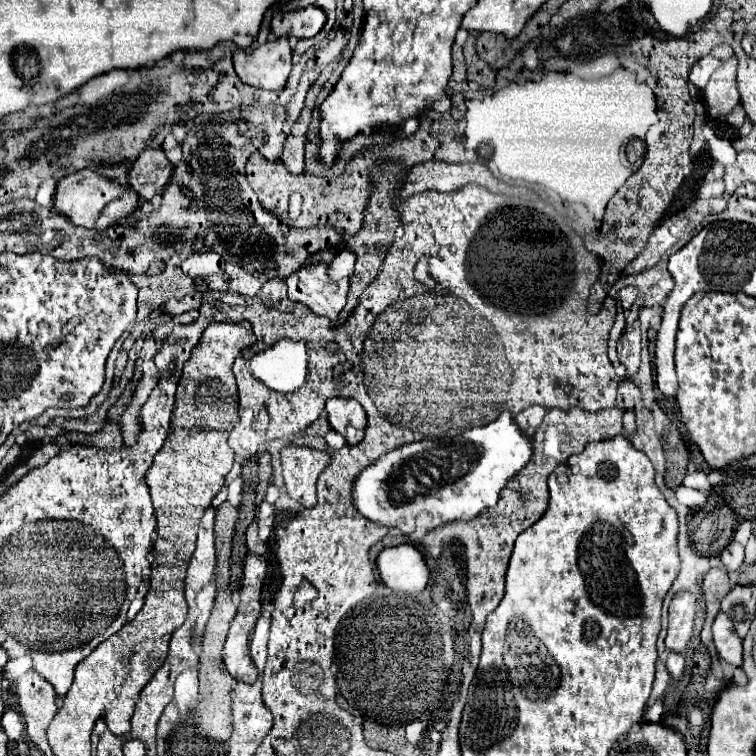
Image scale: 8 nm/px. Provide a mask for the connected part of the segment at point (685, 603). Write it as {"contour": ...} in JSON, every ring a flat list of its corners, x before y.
{"contour":[[676,592,670,602,670,624,666,636,666,648,672,652,684,652,692,634,696,612,696,598,690,592]]}

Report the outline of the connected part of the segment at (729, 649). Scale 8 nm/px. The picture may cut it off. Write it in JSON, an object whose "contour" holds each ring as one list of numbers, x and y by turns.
{"contour":[[718,612,714,624,712,624,712,632,714,632,714,644,720,652,720,656,732,664,732,666,742,666,742,640,736,636,732,620,724,614]]}

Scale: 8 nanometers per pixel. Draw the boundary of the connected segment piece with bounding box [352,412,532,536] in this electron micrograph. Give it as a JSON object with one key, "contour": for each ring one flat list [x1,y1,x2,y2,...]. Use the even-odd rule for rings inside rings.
{"contour":[[502,412,486,426,468,428,456,436,404,444,386,452,356,476,352,484,352,506,366,520,386,528,398,528,404,536,416,530,420,514,428,516,426,530,456,520,466,522,482,510,496,506,500,490,528,464,530,456,532,440,522,434,510,412]]}

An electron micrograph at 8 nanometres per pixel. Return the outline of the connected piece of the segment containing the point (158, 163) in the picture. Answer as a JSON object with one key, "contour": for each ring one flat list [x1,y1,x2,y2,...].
{"contour":[[144,150,130,168,128,184,140,196,140,200,150,202,156,192,168,184,174,166,168,162,166,154,158,150]]}

